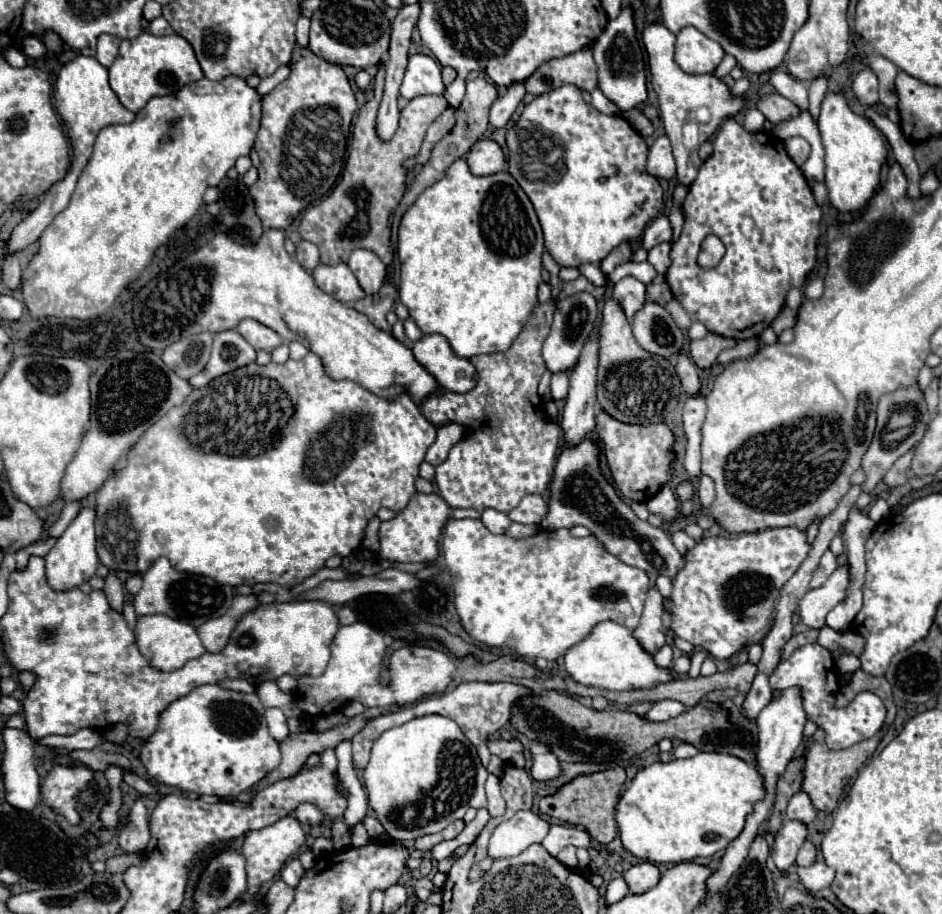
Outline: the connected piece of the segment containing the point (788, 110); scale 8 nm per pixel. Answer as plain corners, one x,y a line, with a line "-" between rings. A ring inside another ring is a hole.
776,92
768,94
768,96
762,96
756,102
756,108
766,116
766,120
770,120
774,124
778,124
784,118
792,118
792,116
796,116
800,112
790,100
786,100
784,96
780,96

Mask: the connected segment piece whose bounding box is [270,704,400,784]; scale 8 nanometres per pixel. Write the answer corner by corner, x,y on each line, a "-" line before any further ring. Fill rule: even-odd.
390,704
384,708
368,708
364,714
350,718
346,724
334,726
326,732
304,732
304,734
290,734
282,744
280,744
280,752
282,752
282,762
276,770
272,770
272,780
270,784
290,778
294,776
308,760
308,756
312,754
322,754
326,748
336,748
340,742
350,740
354,734
358,734
366,722
370,718
374,718
376,714
384,714
384,712
396,712
400,706
398,704

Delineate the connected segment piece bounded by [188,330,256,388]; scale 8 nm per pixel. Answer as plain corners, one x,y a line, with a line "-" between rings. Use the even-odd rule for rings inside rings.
226,330
226,332
214,334
212,354
206,368
200,374
192,376
188,382
194,388
202,388
210,380
222,374
228,374
236,368
242,368
254,360
256,360
256,350
236,330

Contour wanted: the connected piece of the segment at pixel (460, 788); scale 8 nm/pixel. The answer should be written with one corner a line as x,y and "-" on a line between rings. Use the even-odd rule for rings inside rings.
428,714
412,718
410,722
386,730
372,746
372,756
364,768
364,786
368,790
368,804
376,812
376,818
382,822
384,830
394,840
416,840
424,834
442,832
448,824
462,820
468,808
486,806
486,784
488,772
482,766
476,748
462,730
450,718
440,714

